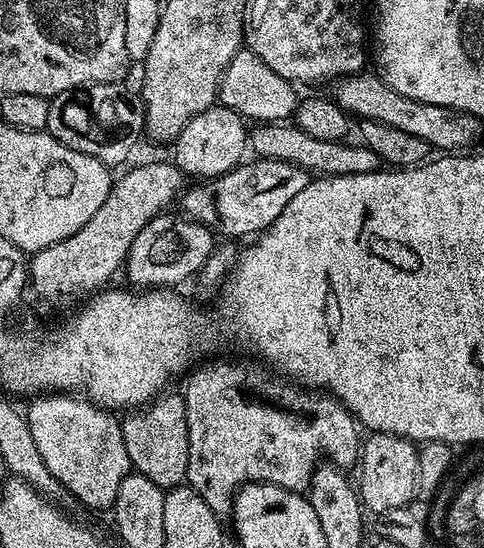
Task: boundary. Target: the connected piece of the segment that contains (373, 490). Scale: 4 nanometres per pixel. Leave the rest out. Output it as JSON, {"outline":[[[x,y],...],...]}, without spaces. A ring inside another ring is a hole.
{"outline":[[[372,433],[363,438],[358,462],[358,492],[363,508],[369,514],[379,515],[394,511],[394,507],[408,505],[415,498],[418,475],[416,450],[417,446],[413,442],[393,433]]]}

